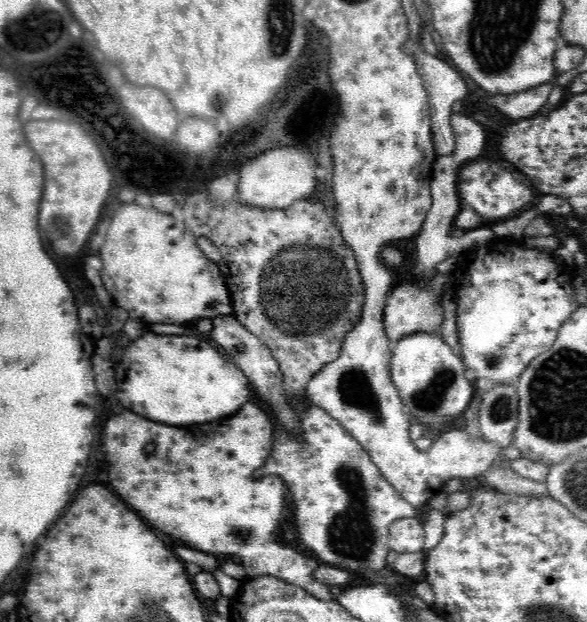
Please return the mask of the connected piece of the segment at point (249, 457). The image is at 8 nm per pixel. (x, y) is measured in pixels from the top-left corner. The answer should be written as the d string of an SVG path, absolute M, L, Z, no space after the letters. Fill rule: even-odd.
M250 400L242 404L231 418L217 420L217 422L201 423L197 424L197 426L187 426L187 428L163 426L163 424L151 422L151 420L147 420L147 418L141 418L141 416L129 412L129 410L123 410L121 414L111 416L111 418L105 422L105 428L103 428L103 432L101 432L101 446L99 446L99 450L103 452L103 460L109 464L109 484L111 484L111 488L113 488L113 492L115 492L123 502L127 502L129 508L133 508L149 526L161 530L163 534L171 536L175 542L185 544L185 546L189 546L189 548L195 548L195 550L201 550L201 552L208 554L231 554L239 556L241 559L240 564L244 566L247 578L255 578L259 575L273 575L283 581L287 581L289 584L303 588L303 590L319 600L336 600L336 597L333 596L333 592L329 589L329 585L319 582L313 577L313 572L319 568L321 562L316 558L301 556L295 548L287 548L287 546L282 544L281 540L279 540L279 529L277 529L277 526L280 523L279 520L281 520L283 508L285 508L285 491L287 490L285 481L277 474L267 475L260 479L253 479L253 477L251 477L253 471L256 471L265 464L265 461L271 456L271 450L273 450L273 424L261 403ZM151 440L157 444L157 450L155 450L153 454L147 454L147 452L145 452L145 444L151 442Z

